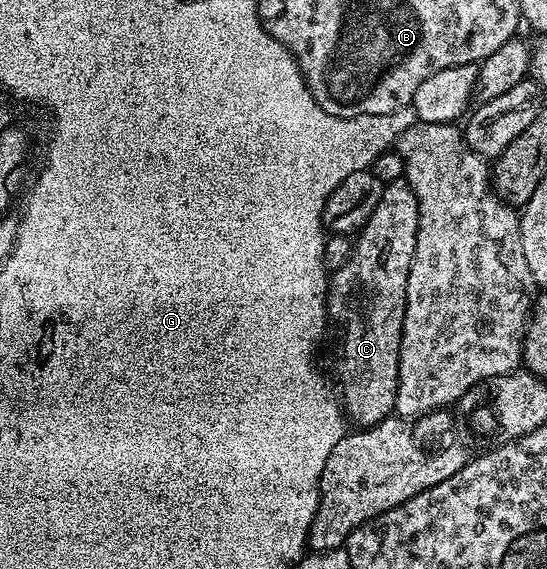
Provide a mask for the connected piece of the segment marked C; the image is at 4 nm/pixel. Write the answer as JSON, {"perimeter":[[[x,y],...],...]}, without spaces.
{"perimeter":[[[390,181],[379,195],[379,207],[371,211],[367,223],[356,234],[357,246],[353,254],[332,274],[329,283],[330,306],[341,308],[341,346],[337,349],[337,381],[339,397],[343,402],[346,418],[358,421],[358,426],[378,425],[384,417],[394,412],[397,394],[397,360],[401,346],[401,328],[405,314],[407,275],[411,271],[411,259],[415,255],[415,239],[419,227],[419,207],[415,191],[408,181]]]}

